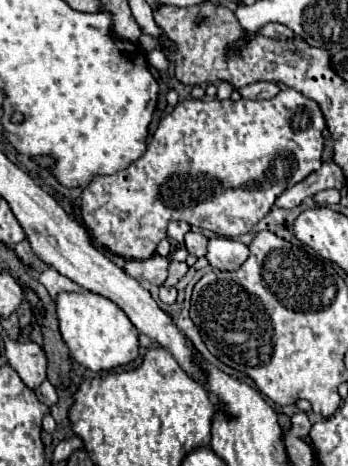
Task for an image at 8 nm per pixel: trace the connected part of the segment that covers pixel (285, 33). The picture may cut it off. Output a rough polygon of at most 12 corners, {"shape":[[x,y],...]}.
{"shape":[[266,24],[260,34],[268,38],[292,38],[284,24]]}

